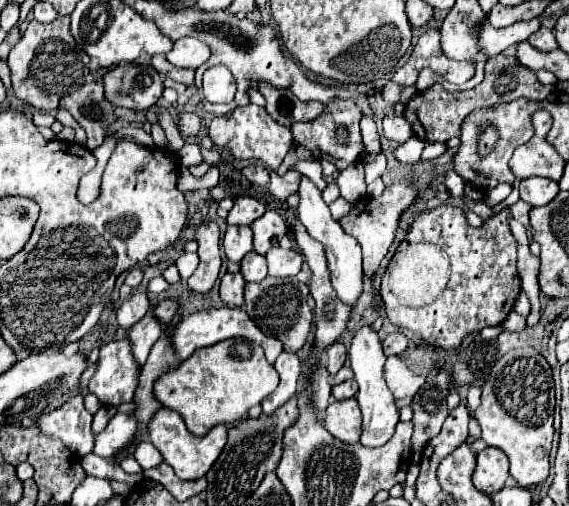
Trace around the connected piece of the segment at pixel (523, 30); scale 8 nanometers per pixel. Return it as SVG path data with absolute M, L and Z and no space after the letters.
M532 18L526 22L516 22L512 26L506 28L494 28L490 26L490 22L482 22L480 30L478 30L478 38L480 38L480 46L484 50L484 54L488 56L496 56L500 52L504 52L506 48L528 40L530 34L534 34L540 28L540 18Z

